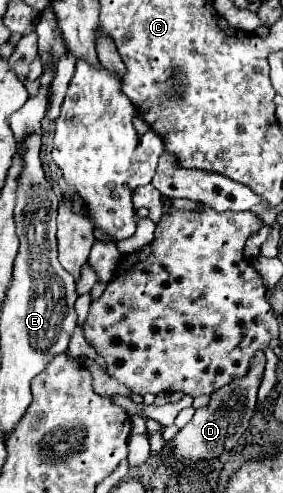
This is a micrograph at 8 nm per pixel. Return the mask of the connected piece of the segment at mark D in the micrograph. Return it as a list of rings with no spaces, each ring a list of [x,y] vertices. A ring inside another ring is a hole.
[[[256,352],[254,358],[250,360],[250,368],[246,376],[234,378],[230,384],[210,394],[208,406],[198,408],[194,418],[176,434],[174,438],[176,458],[188,462],[188,452],[200,452],[200,460],[212,460],[212,458],[218,458],[224,450],[234,448],[236,440],[242,436],[242,432],[246,432],[250,418],[256,410],[256,394],[258,394],[258,386],[262,380],[264,364],[266,364],[264,352]]]

